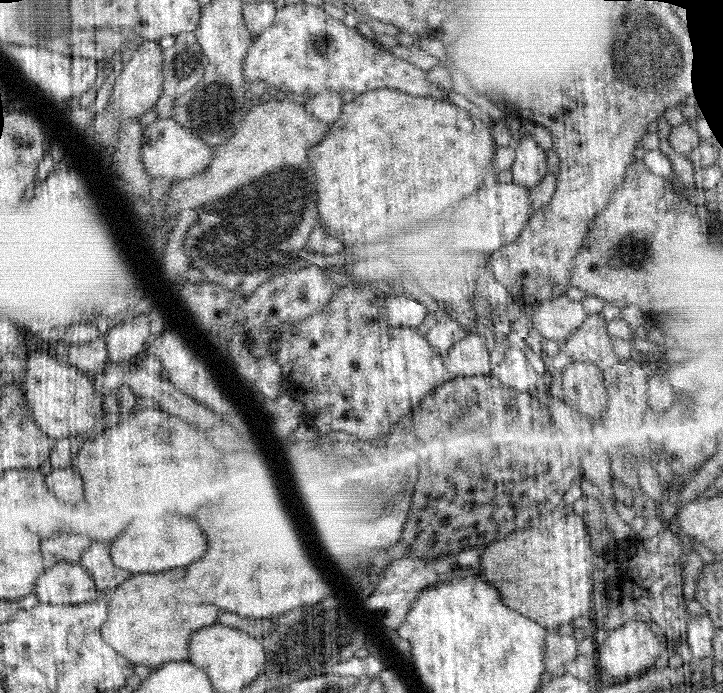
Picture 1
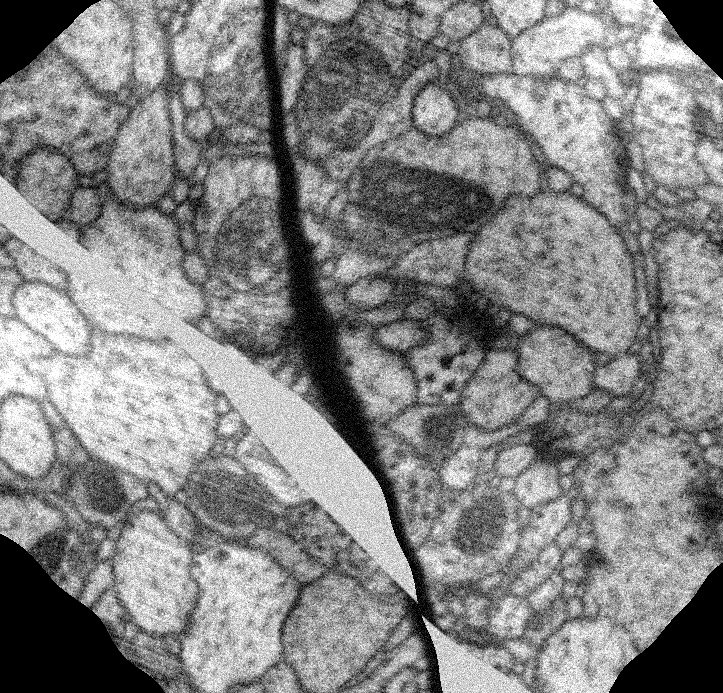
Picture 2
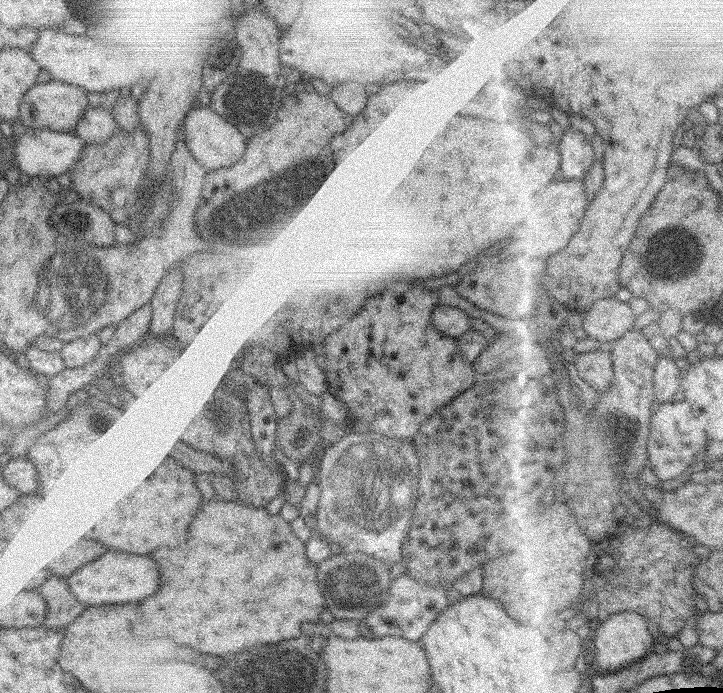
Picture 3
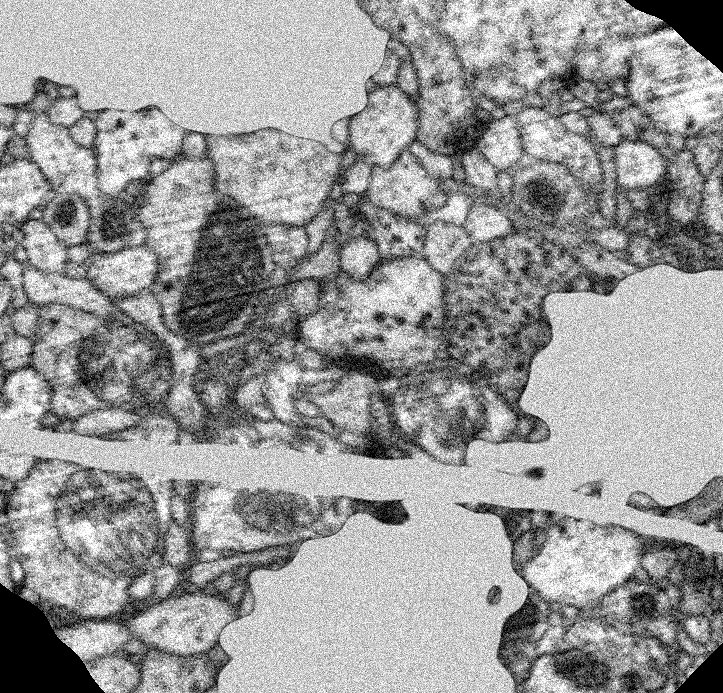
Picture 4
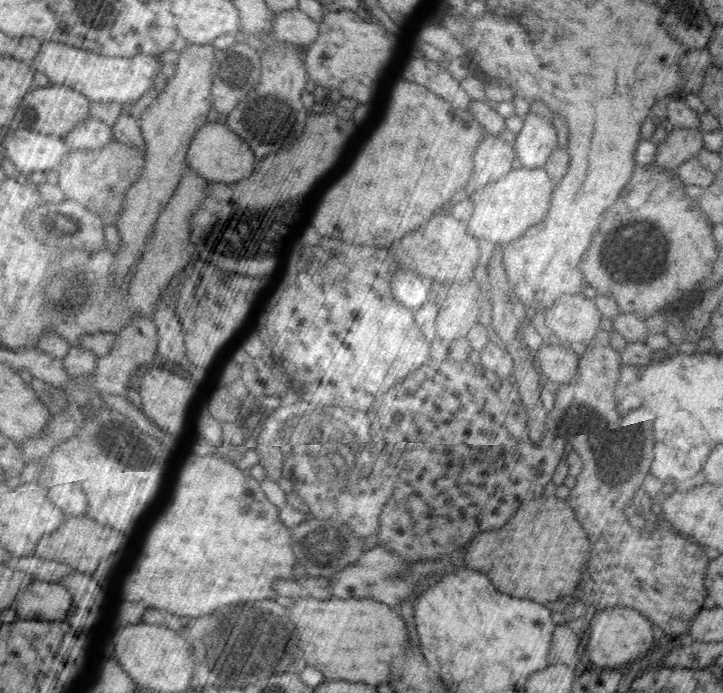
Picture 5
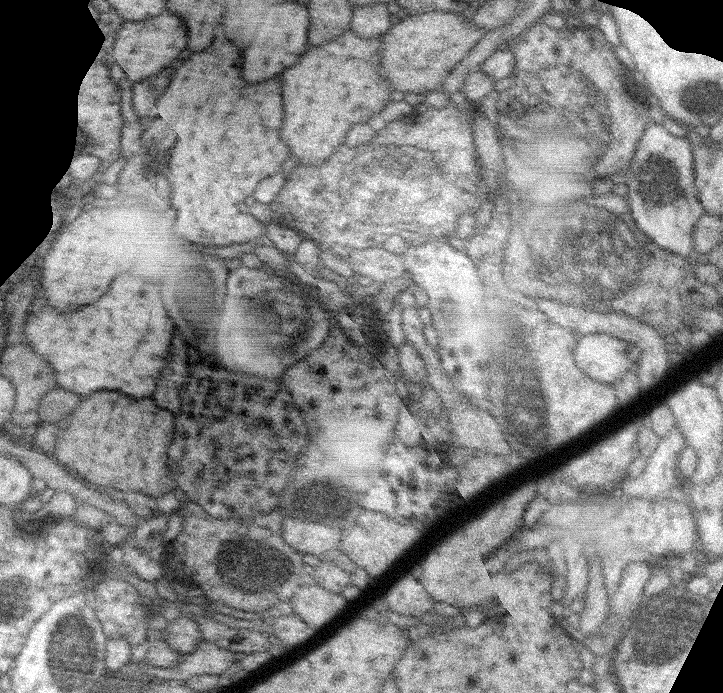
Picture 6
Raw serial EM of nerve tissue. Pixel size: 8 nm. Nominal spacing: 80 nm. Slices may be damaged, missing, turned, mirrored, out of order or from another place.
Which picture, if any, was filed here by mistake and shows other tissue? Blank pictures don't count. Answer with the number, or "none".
none

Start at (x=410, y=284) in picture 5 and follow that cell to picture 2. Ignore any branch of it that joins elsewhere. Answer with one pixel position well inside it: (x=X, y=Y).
(x=402, y=335)

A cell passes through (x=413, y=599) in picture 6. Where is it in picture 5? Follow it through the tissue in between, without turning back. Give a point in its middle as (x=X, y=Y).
(x=534, y=144)

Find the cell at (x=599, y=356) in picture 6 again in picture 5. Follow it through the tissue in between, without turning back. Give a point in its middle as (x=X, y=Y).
(x=218, y=155)

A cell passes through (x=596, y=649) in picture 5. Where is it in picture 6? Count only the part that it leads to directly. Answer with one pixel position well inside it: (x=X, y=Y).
(x=4, y=480)

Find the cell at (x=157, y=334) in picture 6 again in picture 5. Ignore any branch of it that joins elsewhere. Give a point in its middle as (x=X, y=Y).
(x=485, y=644)

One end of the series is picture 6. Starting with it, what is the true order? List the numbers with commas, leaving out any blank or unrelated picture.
6, 2, 4, 1, 3, 5

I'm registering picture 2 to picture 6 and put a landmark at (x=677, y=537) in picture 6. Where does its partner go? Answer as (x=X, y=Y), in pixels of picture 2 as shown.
(x=683, y=98)

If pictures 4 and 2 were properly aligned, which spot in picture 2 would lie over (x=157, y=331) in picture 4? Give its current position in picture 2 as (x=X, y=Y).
(x=367, y=127)

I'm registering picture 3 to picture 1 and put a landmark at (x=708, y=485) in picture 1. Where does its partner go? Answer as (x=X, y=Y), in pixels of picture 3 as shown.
(x=694, y=472)

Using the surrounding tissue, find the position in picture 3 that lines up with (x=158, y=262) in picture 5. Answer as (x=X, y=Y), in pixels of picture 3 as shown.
(x=157, y=259)

